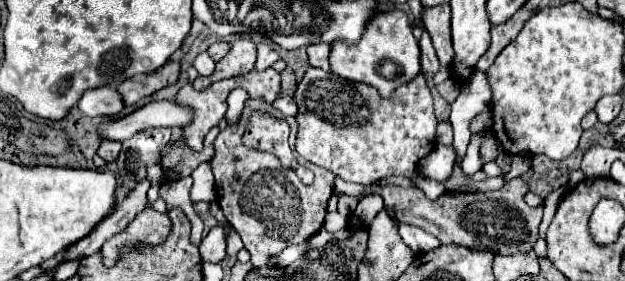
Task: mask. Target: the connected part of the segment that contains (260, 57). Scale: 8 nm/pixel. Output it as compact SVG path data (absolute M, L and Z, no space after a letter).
M259 43L259 45L257 45L257 63L255 63L255 69L263 71L263 69L271 67L277 59L279 59L279 53L277 53L275 49L271 49L271 47L265 45L265 43Z

